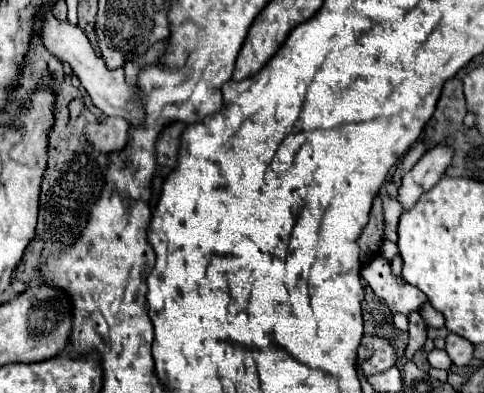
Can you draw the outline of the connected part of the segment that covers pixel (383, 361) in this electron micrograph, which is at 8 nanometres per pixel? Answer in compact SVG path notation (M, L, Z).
M364 335L362 337L362 345L374 351L374 355L368 361L362 363L364 375L382 373L384 369L390 369L396 363L396 351L394 351L394 347L386 339L372 337L372 335Z

